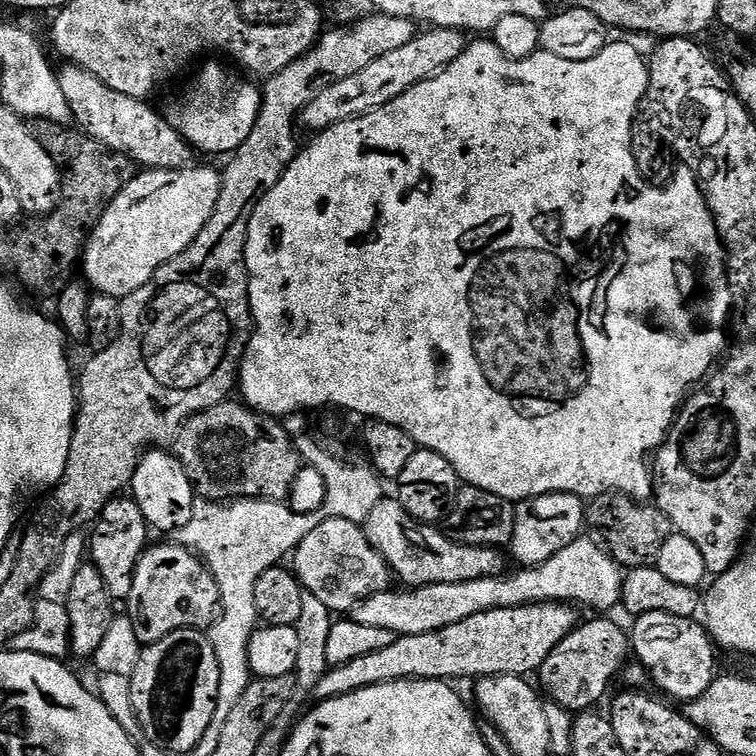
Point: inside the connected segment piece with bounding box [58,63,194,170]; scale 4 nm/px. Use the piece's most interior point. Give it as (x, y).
(129, 126)

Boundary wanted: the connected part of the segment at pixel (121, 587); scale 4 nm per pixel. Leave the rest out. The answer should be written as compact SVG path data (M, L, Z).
M128 494L117 496L100 511L91 532L91 564L98 570L98 574L102 574L102 582L106 582L106 590L113 602L127 602L134 586L136 562L150 544L150 529L146 518L142 518L142 510L138 510L138 502Z

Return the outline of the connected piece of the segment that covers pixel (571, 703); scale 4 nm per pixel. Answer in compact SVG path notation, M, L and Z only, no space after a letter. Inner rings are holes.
M612 618L596 619L600 620L585 619L577 624L571 634L562 638L554 650L550 650L538 673L543 695L551 703L573 714L595 709L596 703L604 695L609 695L608 687L611 686L612 679L621 675L629 659L627 656L630 656L630 640L625 629L623 632L614 621L608 620Z

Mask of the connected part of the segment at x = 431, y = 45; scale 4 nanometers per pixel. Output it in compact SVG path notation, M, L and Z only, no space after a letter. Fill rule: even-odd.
M434 28L417 31L416 35L406 42L406 46L398 46L398 50L390 50L390 54L382 54L382 58L370 62L370 66L365 66L363 70L357 70L347 78L333 80L330 86L326 86L316 97L300 111L298 120L301 125L309 128L309 133L325 132L330 126L338 122L353 120L359 116L370 114L386 102L394 102L410 86L418 86L426 78L436 76L454 58L458 58L470 43L469 37L465 33L453 28Z

